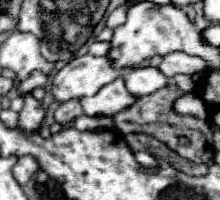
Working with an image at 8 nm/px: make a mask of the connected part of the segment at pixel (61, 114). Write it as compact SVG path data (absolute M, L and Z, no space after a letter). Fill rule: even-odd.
M69 99L65 103L61 103L55 111L55 121L65 125L65 123L71 123L75 121L79 115L83 115L83 109L81 109L81 103L79 99Z

